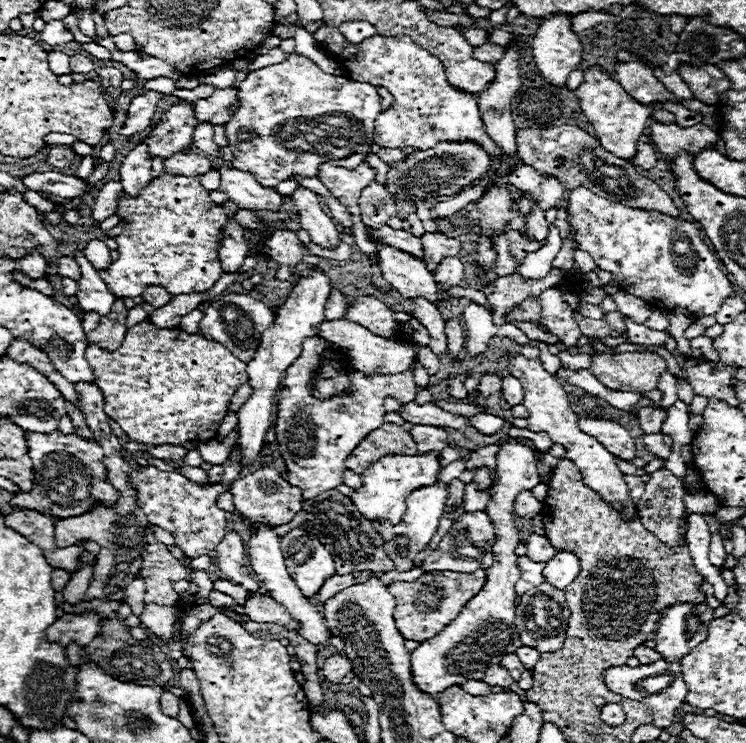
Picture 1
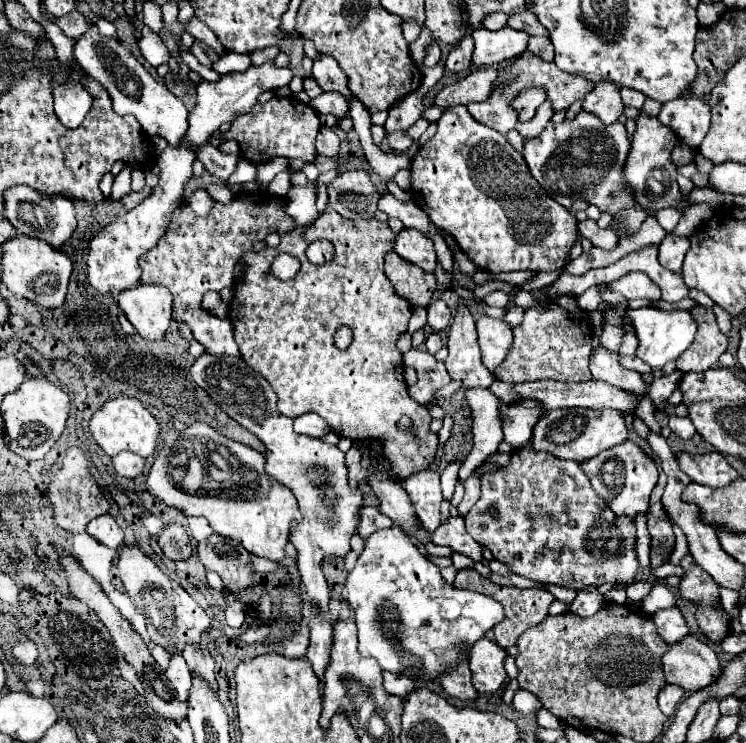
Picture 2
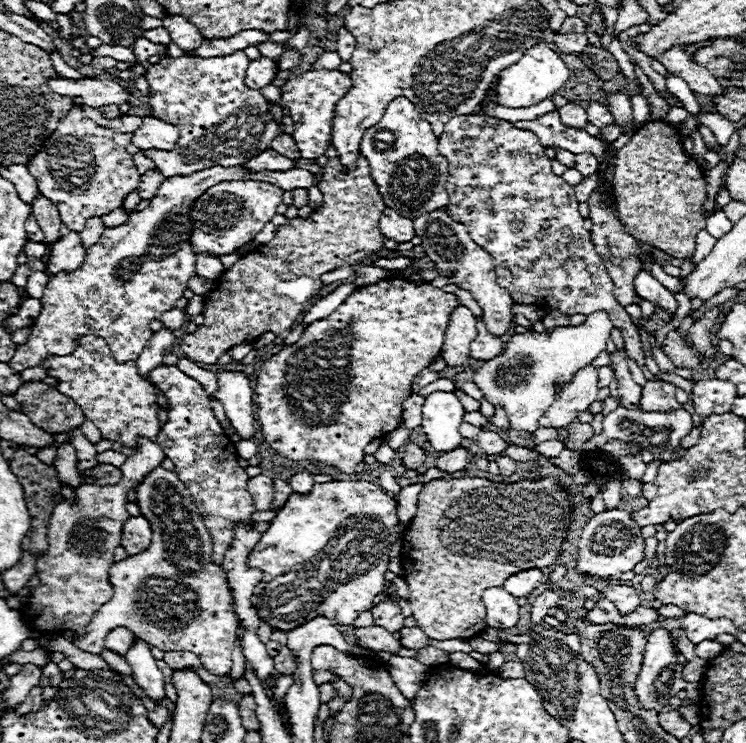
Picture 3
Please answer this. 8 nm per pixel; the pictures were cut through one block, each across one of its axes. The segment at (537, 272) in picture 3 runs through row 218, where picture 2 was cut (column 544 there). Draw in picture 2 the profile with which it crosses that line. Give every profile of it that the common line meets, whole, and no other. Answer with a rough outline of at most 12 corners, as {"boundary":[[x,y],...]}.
{"boundary":[[526,446],[468,534],[512,574],[586,590],[638,572],[634,522]]}

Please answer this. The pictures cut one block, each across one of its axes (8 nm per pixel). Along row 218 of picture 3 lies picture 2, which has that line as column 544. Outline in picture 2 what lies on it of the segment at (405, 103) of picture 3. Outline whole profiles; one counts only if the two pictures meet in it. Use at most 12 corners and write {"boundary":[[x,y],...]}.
{"boundary":[[534,400],[500,406],[504,440],[528,446],[546,410]]}

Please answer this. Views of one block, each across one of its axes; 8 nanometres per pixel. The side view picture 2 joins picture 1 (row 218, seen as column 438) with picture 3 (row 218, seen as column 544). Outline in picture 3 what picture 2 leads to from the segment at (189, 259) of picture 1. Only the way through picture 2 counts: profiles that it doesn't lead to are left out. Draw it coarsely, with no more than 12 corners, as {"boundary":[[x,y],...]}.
{"boundary":[[258,180],[208,188],[190,212],[194,252],[236,252],[284,190]]}

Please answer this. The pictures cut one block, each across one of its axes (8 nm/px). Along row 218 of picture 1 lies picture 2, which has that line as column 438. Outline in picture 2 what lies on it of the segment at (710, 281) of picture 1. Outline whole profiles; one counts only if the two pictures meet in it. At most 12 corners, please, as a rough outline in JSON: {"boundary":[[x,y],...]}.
{"boundary":[[398,526],[344,582],[360,654],[438,682],[504,620]]}

